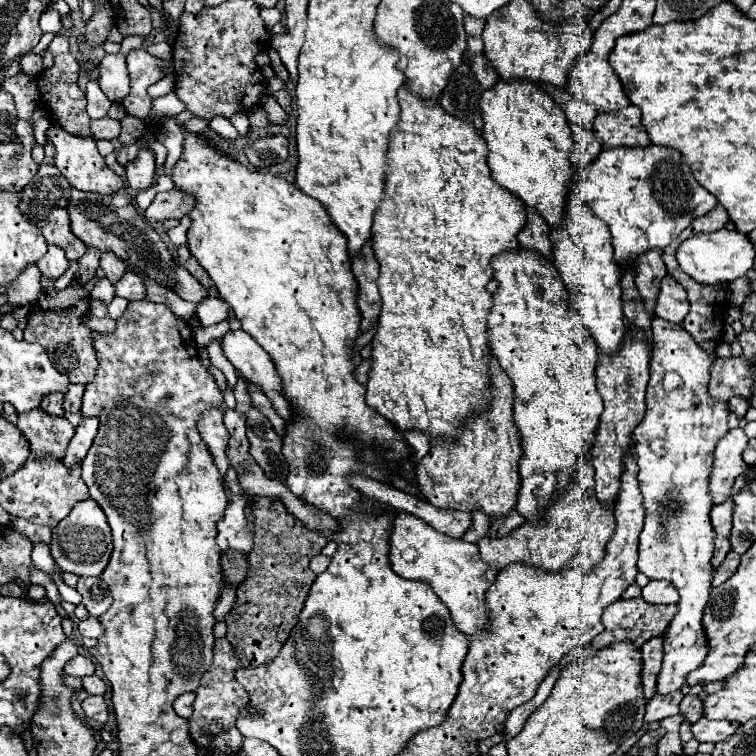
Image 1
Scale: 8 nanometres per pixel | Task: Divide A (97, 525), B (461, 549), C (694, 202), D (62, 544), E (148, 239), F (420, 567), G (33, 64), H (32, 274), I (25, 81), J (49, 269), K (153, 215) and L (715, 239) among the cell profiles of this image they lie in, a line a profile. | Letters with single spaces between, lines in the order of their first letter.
A D
B F
C
E
G
H
I
J
K
L

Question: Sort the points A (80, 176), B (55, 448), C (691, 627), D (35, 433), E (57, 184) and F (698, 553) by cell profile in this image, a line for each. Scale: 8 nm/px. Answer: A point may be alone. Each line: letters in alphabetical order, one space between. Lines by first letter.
A
B D
C F
E

